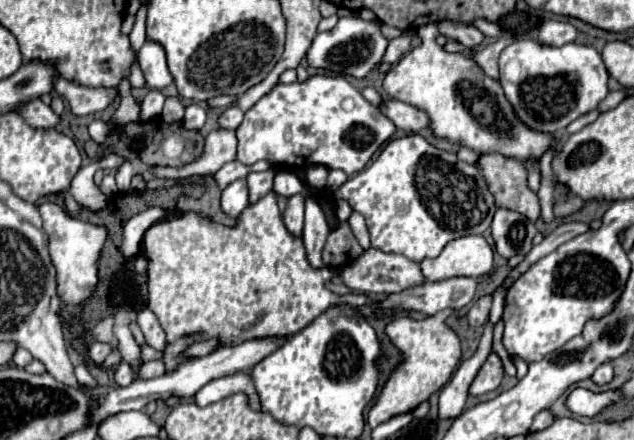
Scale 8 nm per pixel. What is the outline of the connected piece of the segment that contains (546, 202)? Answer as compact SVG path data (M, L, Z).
M553 150L545 152L541 156L541 188L539 188L539 200L541 200L541 218L549 222L553 218L553 206L555 206L555 188L553 188L553 172L551 172L551 158Z

